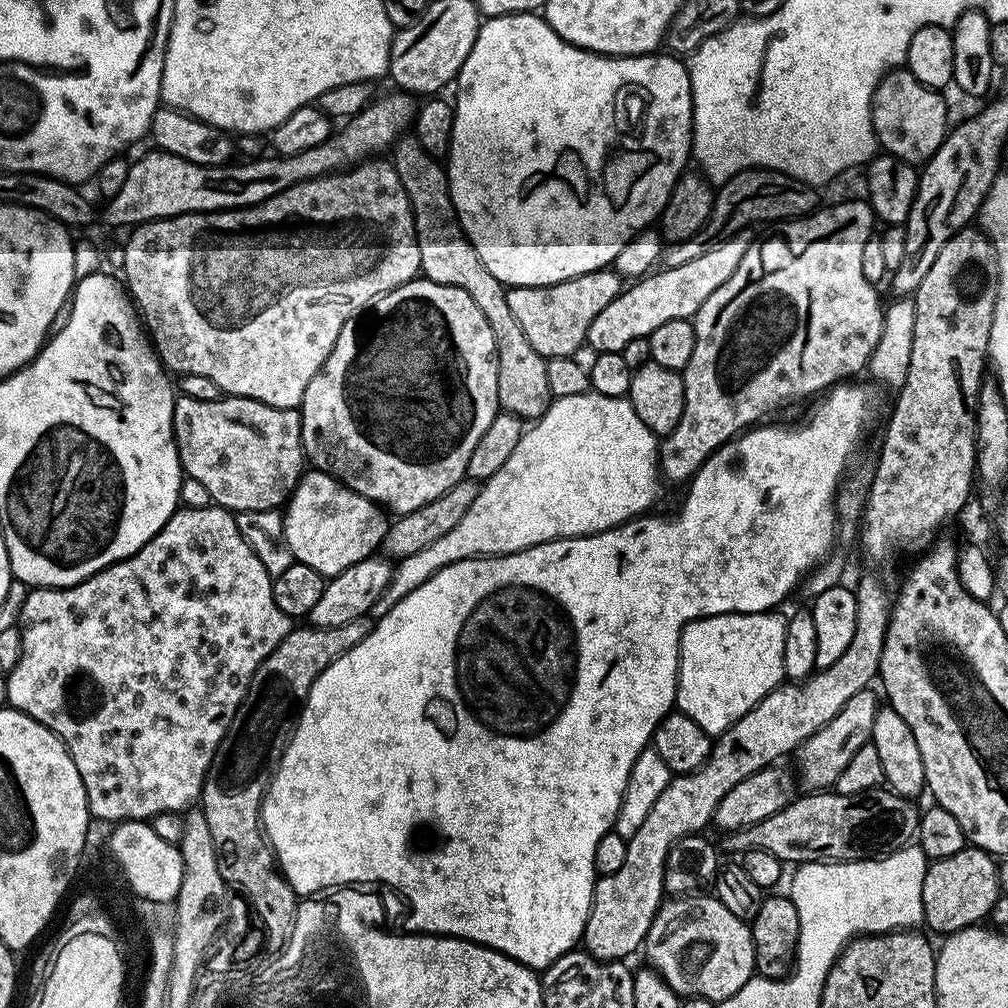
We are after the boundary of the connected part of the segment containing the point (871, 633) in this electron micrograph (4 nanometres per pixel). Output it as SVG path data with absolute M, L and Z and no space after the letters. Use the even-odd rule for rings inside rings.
M868 572L860 580L860 585L855 585L856 605L860 611L860 617L856 623L856 633L854 642L846 648L846 654L834 662L834 666L817 670L808 677L807 680L796 682L781 683L779 688L775 688L765 700L758 702L738 722L734 722L732 727L727 728L718 739L713 743L712 753L706 763L698 770L693 772L682 772L673 775L672 781L658 794L658 802L650 806L650 814L646 814L646 822L638 826L638 830L633 836L627 837L626 862L622 862L622 867L614 874L599 877L596 881L596 889L592 892L592 909L588 915L588 921L584 927L582 937L583 947L596 960L619 960L623 961L624 956L631 952L641 951L646 934L658 914L660 905L666 899L664 891L664 871L666 870L666 858L673 844L677 844L682 838L693 834L700 834L705 831L707 824L711 825L716 818L718 804L738 782L750 778L758 770L767 768L780 762L783 756L788 756L797 751L800 745L805 744L812 735L826 722L833 720L837 714L858 694L863 688L869 687L877 679L882 662L882 646L886 642L888 633L888 623L892 617L892 605L894 603L894 588L888 585L888 580L884 576L875 576Z

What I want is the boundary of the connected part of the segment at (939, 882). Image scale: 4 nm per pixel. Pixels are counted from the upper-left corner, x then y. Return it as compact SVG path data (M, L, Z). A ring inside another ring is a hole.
M966 846L950 858L929 863L922 882L922 910L924 924L939 934L951 934L981 923L989 915L996 899L1001 895L1000 870L997 857L981 848Z

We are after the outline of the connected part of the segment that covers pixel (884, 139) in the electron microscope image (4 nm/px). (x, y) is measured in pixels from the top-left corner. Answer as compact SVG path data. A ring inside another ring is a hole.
M907 67L893 68L878 82L872 99L872 125L879 147L885 153L913 166L923 165L942 146L950 131L948 104L941 93L928 88Z

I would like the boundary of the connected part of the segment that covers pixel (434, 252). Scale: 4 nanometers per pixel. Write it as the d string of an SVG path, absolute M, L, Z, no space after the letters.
M405 134L392 145L390 163L412 204L423 279L439 284L452 284L466 290L466 294L474 298L478 310L482 310L486 322L490 322L490 330L494 330L500 408L525 422L539 420L554 399L550 381L546 378L548 360L538 354L534 346L530 346L526 334L522 334L522 326L518 326L518 321L506 302L505 285L500 284L498 278L490 274L490 270L486 270L482 258L478 258L478 250L474 250L465 236L464 228L456 218L456 207L452 205L445 165L423 148L415 134Z

